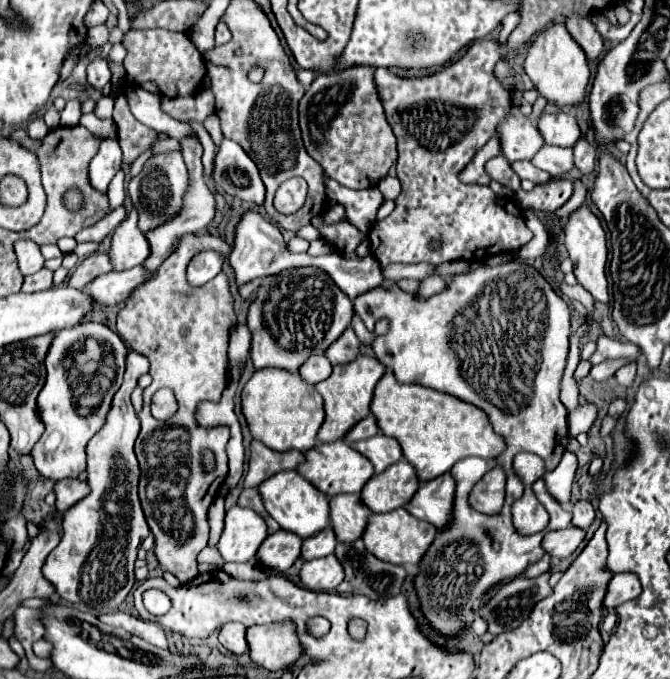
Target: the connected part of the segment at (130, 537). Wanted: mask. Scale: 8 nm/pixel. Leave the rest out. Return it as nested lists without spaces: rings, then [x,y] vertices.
[[[135,351],[128,353],[124,383],[118,389],[116,399],[112,401],[112,409],[108,413],[106,425],[86,445],[86,453],[88,453],[88,483],[90,483],[92,491],[84,501],[76,503],[76,507],[72,507],[72,511],[64,513],[62,541],[52,551],[52,555],[48,555],[48,563],[44,563],[44,577],[54,585],[56,593],[62,599],[74,601],[74,603],[84,603],[84,605],[96,607],[100,611],[116,609],[126,599],[130,589],[134,587],[136,553],[138,553],[142,541],[150,533],[150,527],[146,523],[146,517],[144,517],[144,511],[142,511],[140,499],[138,499],[140,469],[138,469],[136,455],[134,455],[134,441],[136,441],[138,431],[140,431],[140,421],[138,421],[138,415],[136,415],[136,411],[134,411],[134,407],[130,403],[130,393],[136,387],[136,379],[148,369],[150,369],[150,365],[148,365],[148,359],[144,355],[140,355]]]

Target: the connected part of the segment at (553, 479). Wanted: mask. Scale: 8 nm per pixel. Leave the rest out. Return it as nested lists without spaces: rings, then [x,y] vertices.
[[[566,451],[562,461],[558,463],[556,469],[544,473],[544,481],[546,481],[546,489],[548,493],[562,505],[570,503],[570,489],[572,489],[572,481],[574,481],[574,473],[576,473],[578,461],[576,455]]]

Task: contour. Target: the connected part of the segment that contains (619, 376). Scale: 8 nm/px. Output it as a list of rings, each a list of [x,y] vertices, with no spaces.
[[[630,363],[618,369],[615,373],[615,378],[619,384],[625,384],[625,386],[628,387],[634,382],[636,373],[636,363]]]

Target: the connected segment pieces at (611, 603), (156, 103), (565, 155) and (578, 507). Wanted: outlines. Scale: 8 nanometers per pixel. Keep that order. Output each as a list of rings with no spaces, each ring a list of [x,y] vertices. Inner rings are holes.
[[[631,572],[616,573],[608,583],[608,593],[604,597],[606,607],[618,607],[640,595],[640,581]]]
[[[134,87],[128,91],[128,103],[130,103],[132,115],[148,127],[152,127],[156,131],[164,131],[168,137],[174,137],[174,139],[182,139],[186,135],[196,137],[194,129],[188,123],[182,123],[162,111],[158,95],[154,95],[142,87]]]
[[[544,145],[532,159],[532,163],[544,171],[548,171],[552,177],[562,177],[566,175],[572,167],[572,149],[562,149],[562,147],[552,147]]]
[[[576,501],[572,507],[572,525],[588,529],[596,517],[594,507],[588,501]]]

